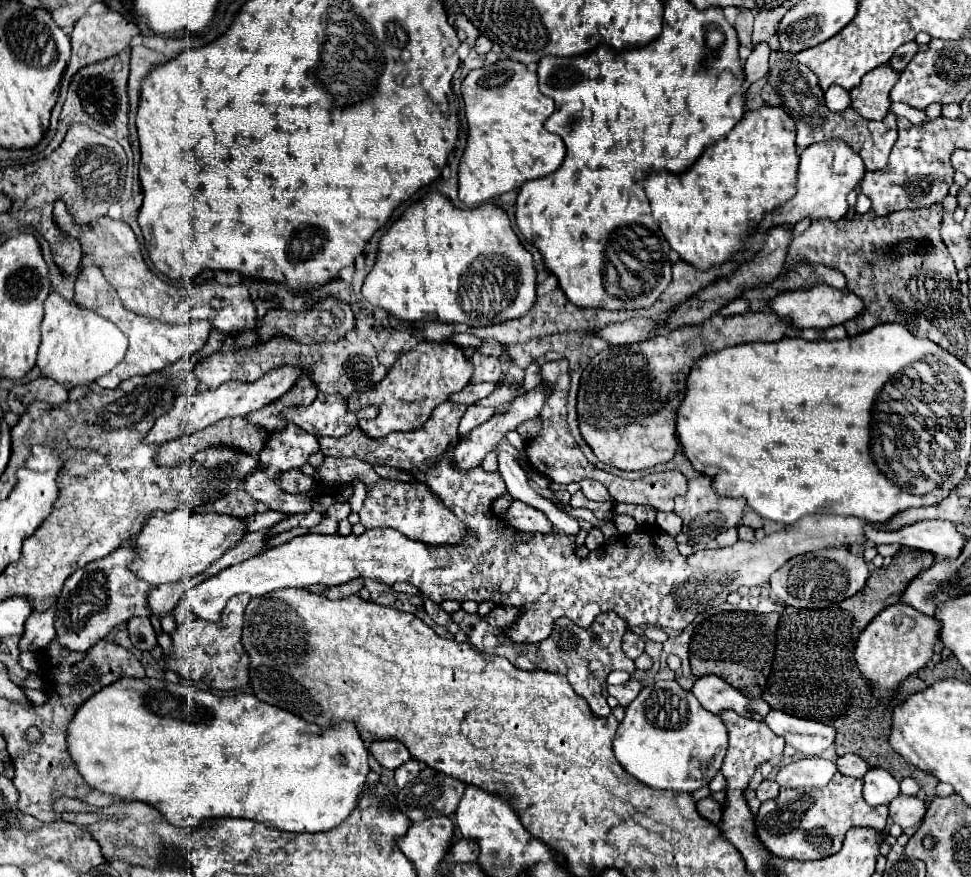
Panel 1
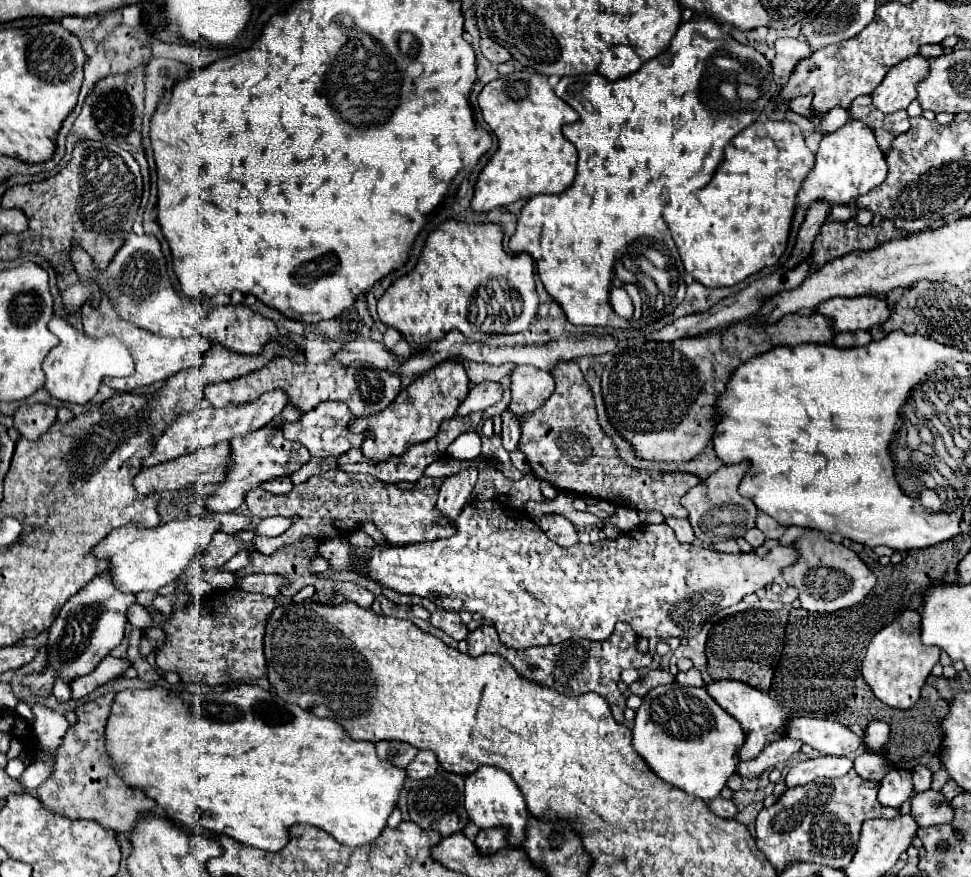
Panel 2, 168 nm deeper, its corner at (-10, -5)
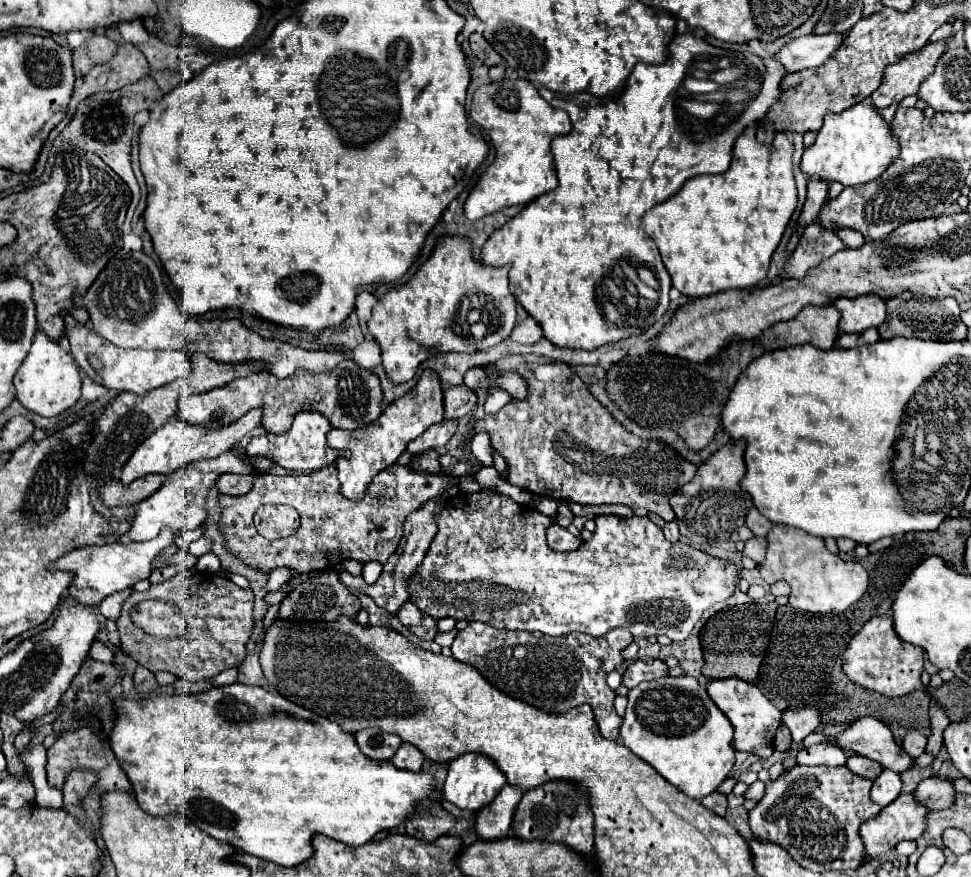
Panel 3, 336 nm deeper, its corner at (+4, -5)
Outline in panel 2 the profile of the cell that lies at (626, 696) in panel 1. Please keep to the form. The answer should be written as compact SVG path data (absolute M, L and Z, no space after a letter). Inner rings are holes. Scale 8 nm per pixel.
M649 670L647 674L643 674L637 682L633 682L633 684L629 686L629 692L643 698L651 688L661 686L661 684L669 684L669 682L673 682L673 680L675 680L675 678L673 678L669 672L663 672L663 670Z

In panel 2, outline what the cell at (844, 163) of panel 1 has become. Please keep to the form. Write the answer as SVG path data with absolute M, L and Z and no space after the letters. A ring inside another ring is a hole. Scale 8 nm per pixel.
M849 120L843 128L823 136L815 154L815 168L803 182L797 194L797 206L809 208L817 200L825 200L829 206L851 206L859 196L879 186L887 176L887 162L877 146L875 134L861 122Z

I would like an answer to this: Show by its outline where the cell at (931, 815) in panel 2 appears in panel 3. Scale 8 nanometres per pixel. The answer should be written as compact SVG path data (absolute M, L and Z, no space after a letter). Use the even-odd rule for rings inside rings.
M931 776L923 780L917 790L913 792L921 804L925 804L929 810L943 810L951 808L955 802L955 788L953 780L945 776Z

